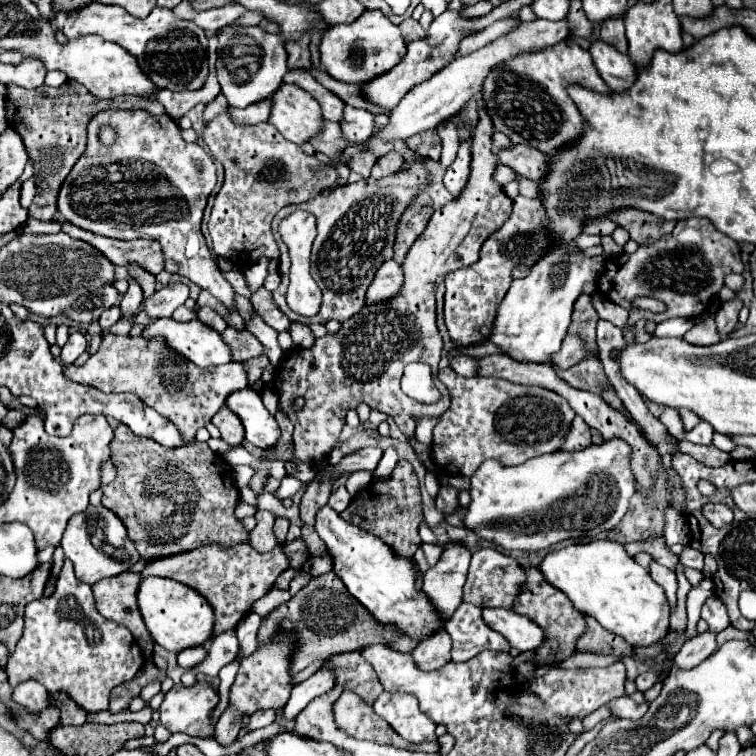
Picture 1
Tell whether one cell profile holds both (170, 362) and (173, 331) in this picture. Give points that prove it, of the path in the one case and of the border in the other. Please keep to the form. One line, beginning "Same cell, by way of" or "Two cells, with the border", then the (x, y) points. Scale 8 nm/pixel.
Two cells, with the border (141, 336), (146, 339), (162, 338), (172, 351), (175, 351), (178, 355), (183, 355), (188, 361), (195, 363), (201, 368), (215, 367), (234, 361)

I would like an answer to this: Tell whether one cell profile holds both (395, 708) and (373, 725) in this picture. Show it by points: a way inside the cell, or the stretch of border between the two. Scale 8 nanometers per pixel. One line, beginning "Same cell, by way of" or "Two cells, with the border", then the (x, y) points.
Two cells, with the border (373, 706), (374, 711), (384, 721), (387, 721), (390, 727), (402, 739), (409, 741), (411, 744)

